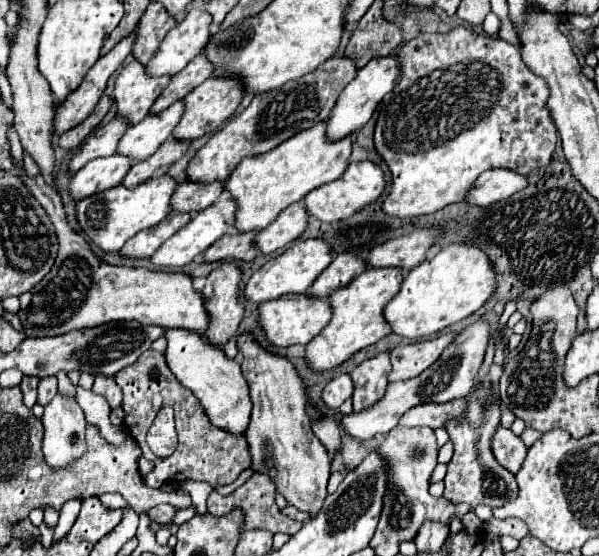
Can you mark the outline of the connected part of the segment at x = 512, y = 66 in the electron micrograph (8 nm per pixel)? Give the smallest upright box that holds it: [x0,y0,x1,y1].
[374,27,556,217]

